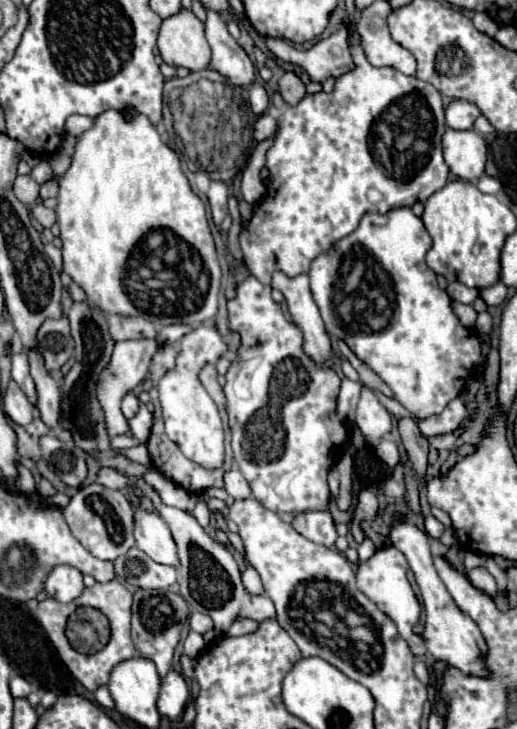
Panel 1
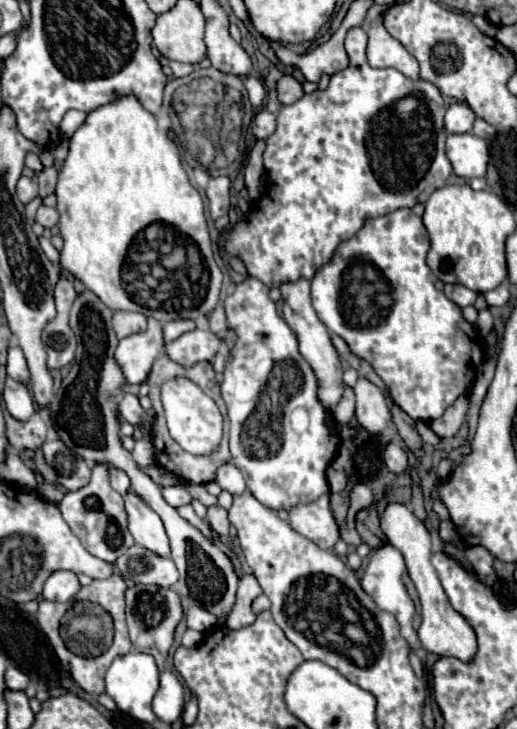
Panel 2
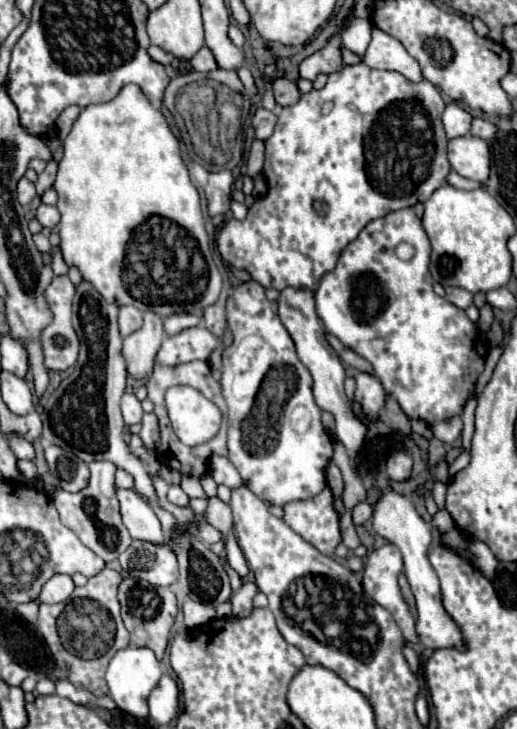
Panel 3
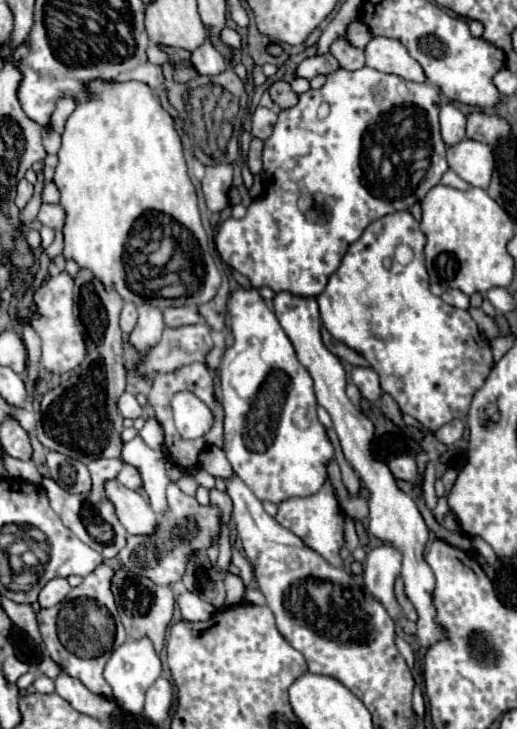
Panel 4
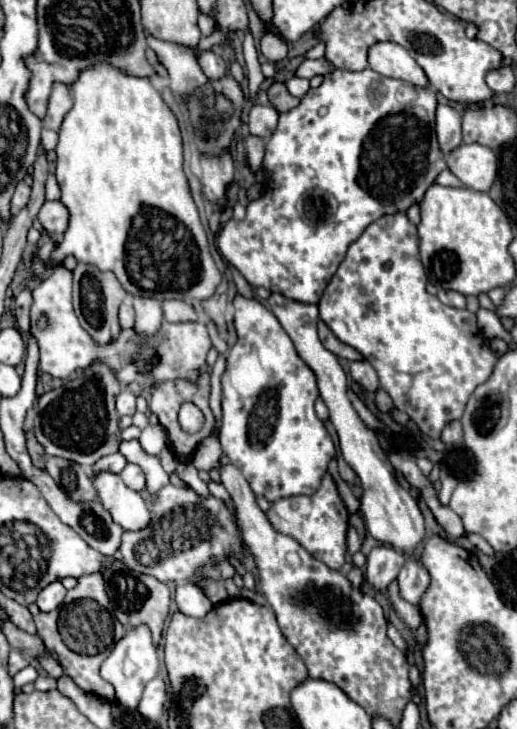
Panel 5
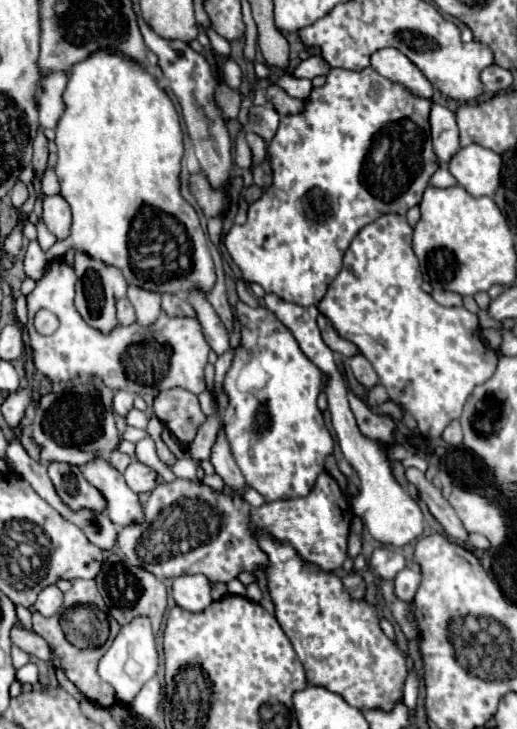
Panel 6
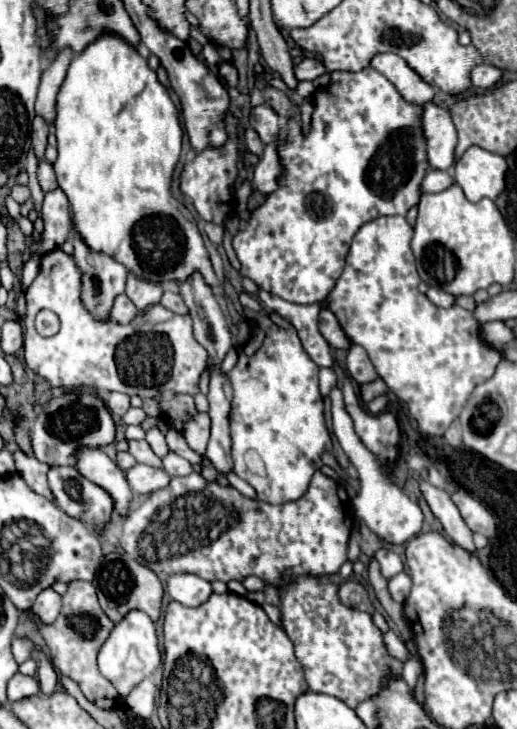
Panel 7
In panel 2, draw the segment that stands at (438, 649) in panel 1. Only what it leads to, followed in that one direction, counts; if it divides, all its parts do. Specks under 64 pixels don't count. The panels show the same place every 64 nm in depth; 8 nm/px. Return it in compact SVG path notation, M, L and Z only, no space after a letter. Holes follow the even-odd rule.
M388 504L386 512L380 516L380 524L382 524L382 530L384 530L388 542L402 552L406 566L408 566L408 574L420 594L422 624L420 624L418 636L420 636L424 650L428 650L436 656L450 656L450 658L458 658L464 662L472 662L476 648L478 648L476 634L472 632L472 626L464 620L464 616L460 616L448 604L448 596L446 596L440 580L438 580L438 574L430 562L432 552L430 552L428 528L404 504Z

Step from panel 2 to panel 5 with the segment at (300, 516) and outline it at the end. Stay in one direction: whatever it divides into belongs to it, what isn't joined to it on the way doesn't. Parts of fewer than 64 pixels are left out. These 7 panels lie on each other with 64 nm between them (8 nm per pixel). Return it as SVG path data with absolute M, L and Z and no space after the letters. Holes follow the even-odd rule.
M330 474L322 478L322 484L318 492L310 496L292 496L292 498L282 498L270 506L266 512L270 518L272 526L280 530L282 534L288 534L296 538L312 556L322 560L326 566L340 570L344 564L344 554L346 554L346 528L348 528L348 510L342 504L334 480Z

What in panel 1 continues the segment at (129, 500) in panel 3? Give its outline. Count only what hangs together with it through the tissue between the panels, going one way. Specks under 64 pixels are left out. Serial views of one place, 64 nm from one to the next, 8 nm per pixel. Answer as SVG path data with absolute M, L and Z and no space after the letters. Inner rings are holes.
M134 506L134 538L136 538L136 548L146 552L154 562L158 564L168 564L172 568L180 568L178 552L176 552L176 542L172 540L170 528L166 522L152 512L142 510L140 506Z

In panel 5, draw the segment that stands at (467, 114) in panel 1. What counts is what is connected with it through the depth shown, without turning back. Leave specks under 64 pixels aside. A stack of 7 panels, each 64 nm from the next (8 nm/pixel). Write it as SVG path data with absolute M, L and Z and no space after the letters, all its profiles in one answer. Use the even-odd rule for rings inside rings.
M440 104L436 110L436 134L444 154L462 144L462 116L452 106Z

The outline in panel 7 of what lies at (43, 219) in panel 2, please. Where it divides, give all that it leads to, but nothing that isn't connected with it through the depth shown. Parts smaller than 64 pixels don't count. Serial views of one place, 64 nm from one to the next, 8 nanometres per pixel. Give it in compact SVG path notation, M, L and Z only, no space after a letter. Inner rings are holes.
M60 188L46 192L44 206L42 206L42 218L44 218L44 236L46 240L40 244L40 252L48 252L56 246L62 246L72 232L72 220L68 212L68 198Z

